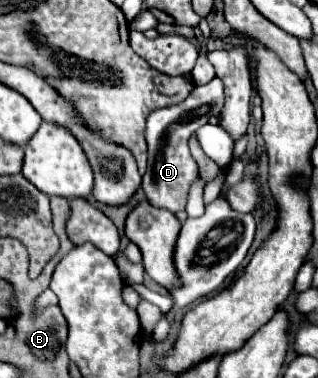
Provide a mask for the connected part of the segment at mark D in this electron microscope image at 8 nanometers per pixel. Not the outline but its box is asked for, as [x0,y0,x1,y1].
[142,77,226,213]

